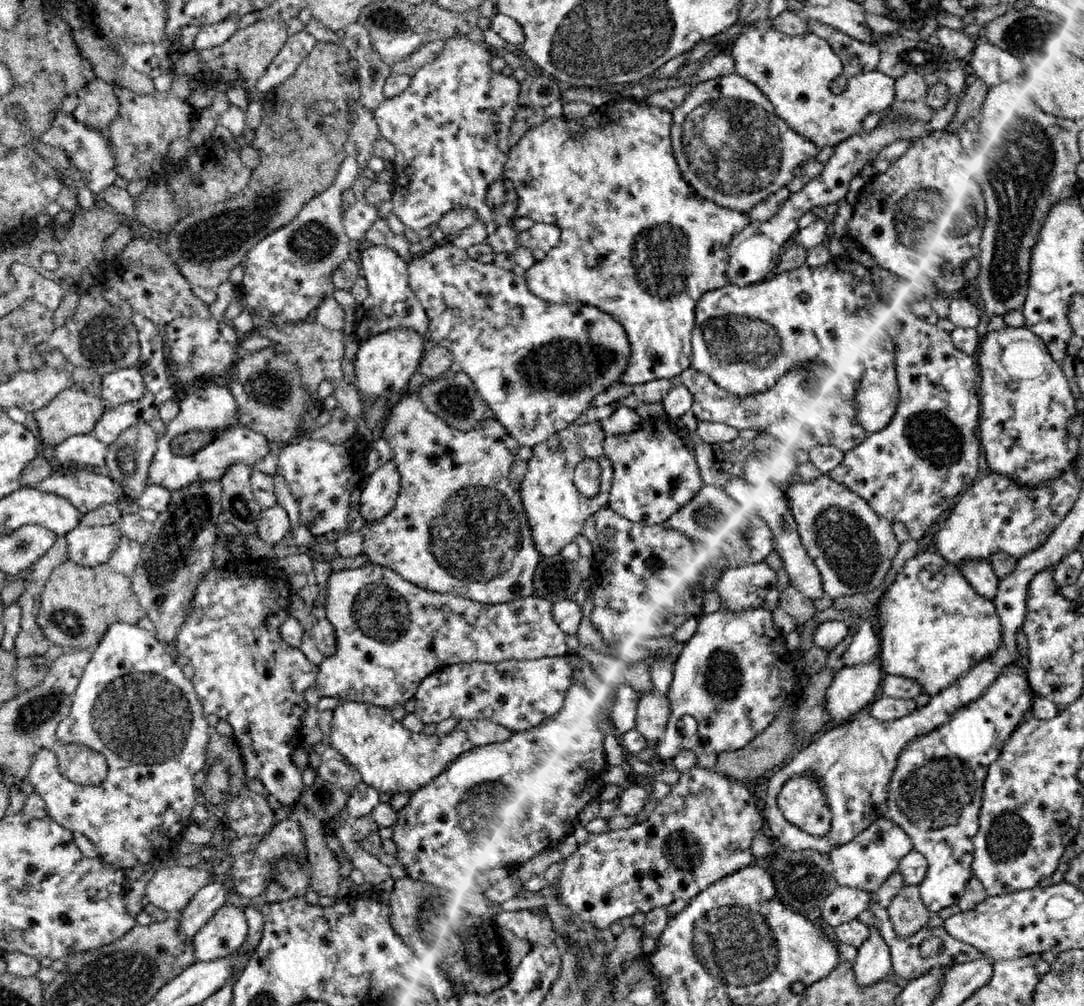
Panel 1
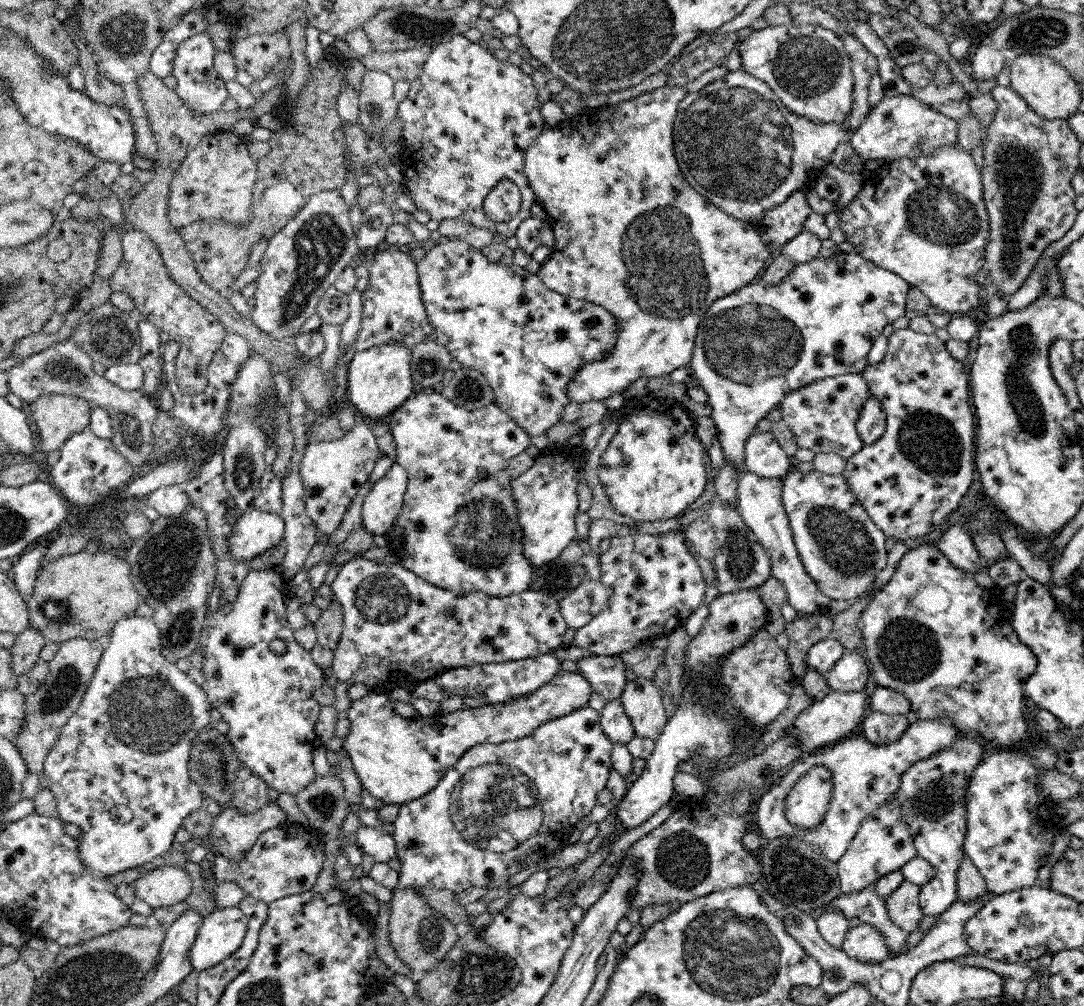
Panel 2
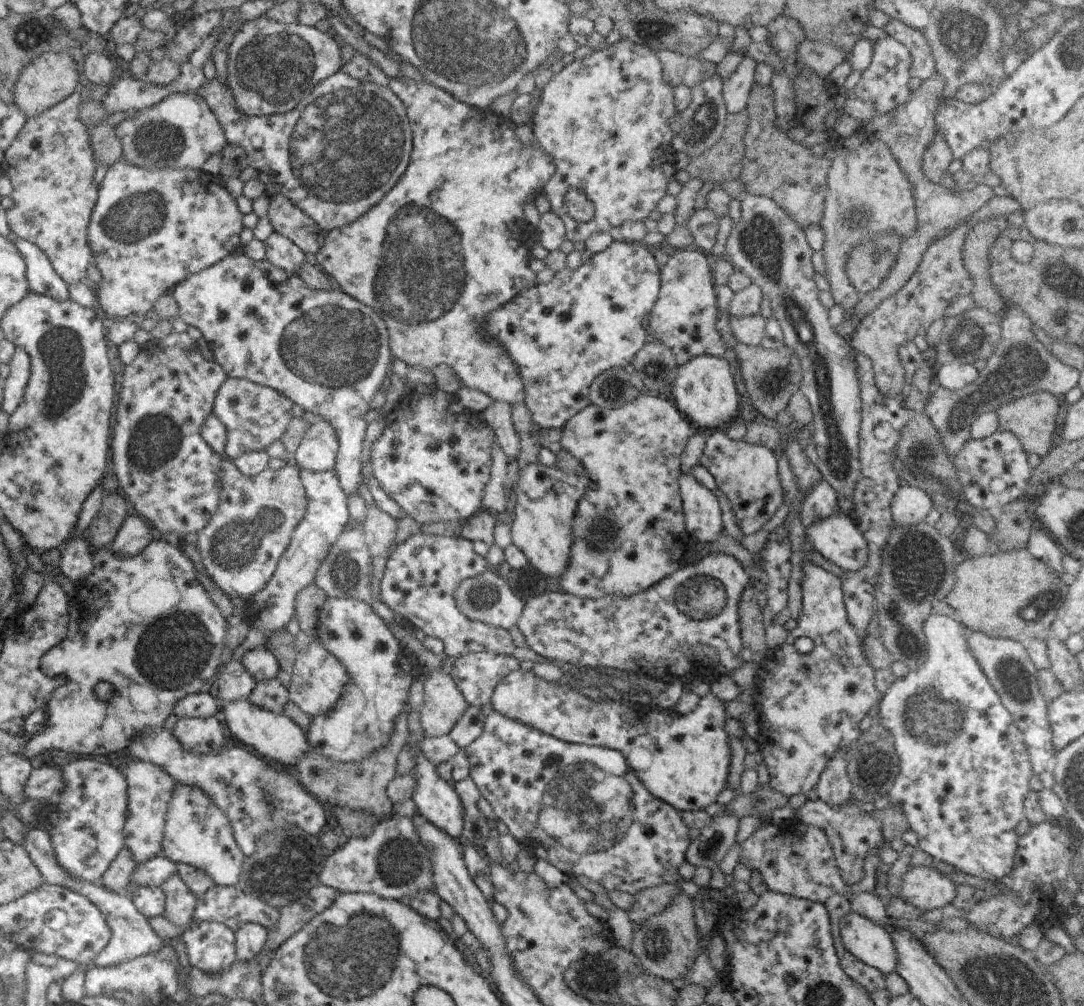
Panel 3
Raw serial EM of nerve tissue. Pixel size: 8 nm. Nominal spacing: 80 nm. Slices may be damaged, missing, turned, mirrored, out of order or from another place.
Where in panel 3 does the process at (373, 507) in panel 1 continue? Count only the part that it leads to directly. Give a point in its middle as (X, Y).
(702, 516)

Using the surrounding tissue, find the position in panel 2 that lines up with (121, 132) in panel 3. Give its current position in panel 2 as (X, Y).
(962, 132)

